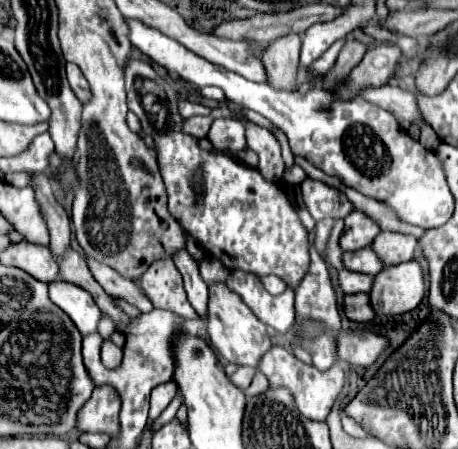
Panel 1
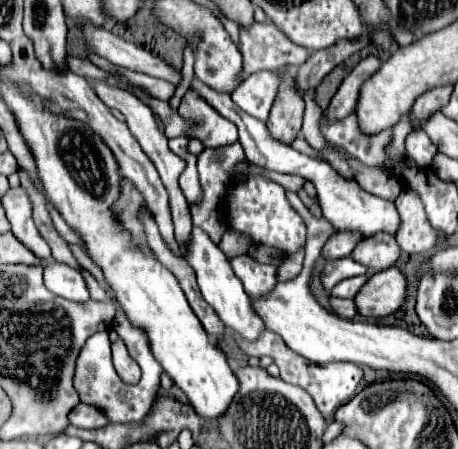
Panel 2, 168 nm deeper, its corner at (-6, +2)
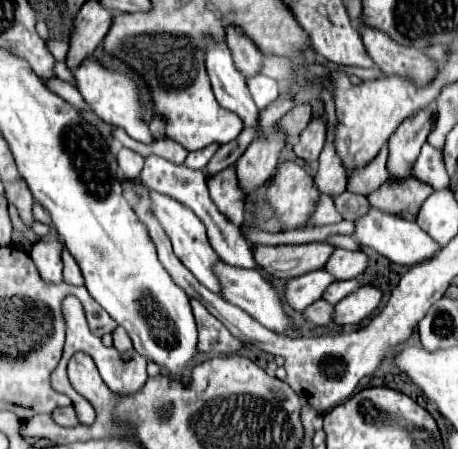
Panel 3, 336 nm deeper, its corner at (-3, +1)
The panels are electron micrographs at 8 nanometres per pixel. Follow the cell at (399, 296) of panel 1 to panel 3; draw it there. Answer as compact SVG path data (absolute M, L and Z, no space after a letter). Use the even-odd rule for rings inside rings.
M363 285L355 293L347 295L339 305L335 305L335 323L353 325L361 323L379 307L383 299L383 291L377 285Z

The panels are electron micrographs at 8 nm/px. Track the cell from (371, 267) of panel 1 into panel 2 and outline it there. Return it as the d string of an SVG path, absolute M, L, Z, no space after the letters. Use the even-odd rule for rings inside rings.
M350 256L348 258L340 258L340 260L330 260L326 262L326 266L322 268L322 272L318 274L320 276L320 282L324 286L324 290L332 290L334 284L350 278L350 276L358 276L358 274L366 274L368 268L354 262Z

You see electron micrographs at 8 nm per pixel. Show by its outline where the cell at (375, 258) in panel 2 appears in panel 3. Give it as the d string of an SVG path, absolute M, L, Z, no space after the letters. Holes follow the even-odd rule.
M335 249L331 255L331 261L327 261L325 269L329 273L335 273L335 279L353 279L365 273L369 265L369 257L359 251L347 251L347 249Z

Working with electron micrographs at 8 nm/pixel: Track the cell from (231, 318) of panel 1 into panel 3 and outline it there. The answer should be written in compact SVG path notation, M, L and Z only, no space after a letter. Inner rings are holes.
M151 191L151 199L153 199L153 213L159 219L159 223L163 225L163 229L167 231L167 235L169 235L169 239L173 243L173 251L179 257L179 261L197 277L197 281L201 285L205 285L209 291L213 291L213 293L223 297L221 281L219 281L219 277L213 271L213 267L219 263L219 257L213 251L213 247L209 245L209 239L207 239L207 233L205 233L205 225L201 223L201 219L191 209L187 209L185 205L181 205L179 201L175 201L175 199L167 197L167 195Z

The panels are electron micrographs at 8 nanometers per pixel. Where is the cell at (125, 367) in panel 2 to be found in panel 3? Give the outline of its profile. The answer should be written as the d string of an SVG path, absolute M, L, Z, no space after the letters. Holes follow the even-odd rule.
M117 327L117 329L113 331L113 347L115 347L117 351L127 351L127 349L133 347L133 345L131 345L131 339L127 337L127 331L125 331L123 327Z

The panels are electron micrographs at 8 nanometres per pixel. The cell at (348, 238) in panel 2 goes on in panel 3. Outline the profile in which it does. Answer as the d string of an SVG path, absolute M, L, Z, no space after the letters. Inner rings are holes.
M305 243L305 245L257 245L253 257L257 265L273 277L293 279L303 273L323 269L335 251L329 243Z

